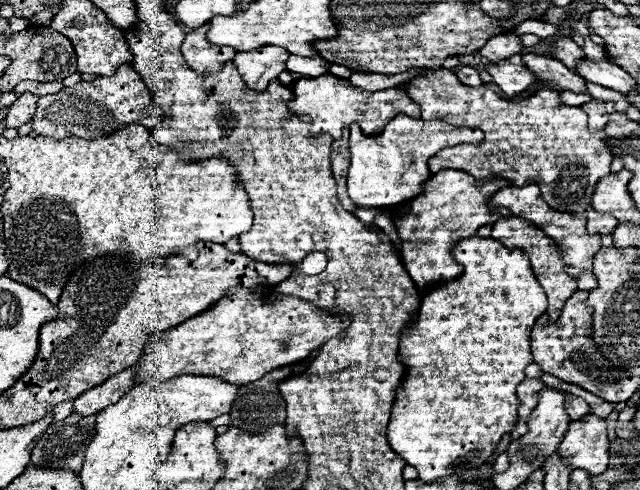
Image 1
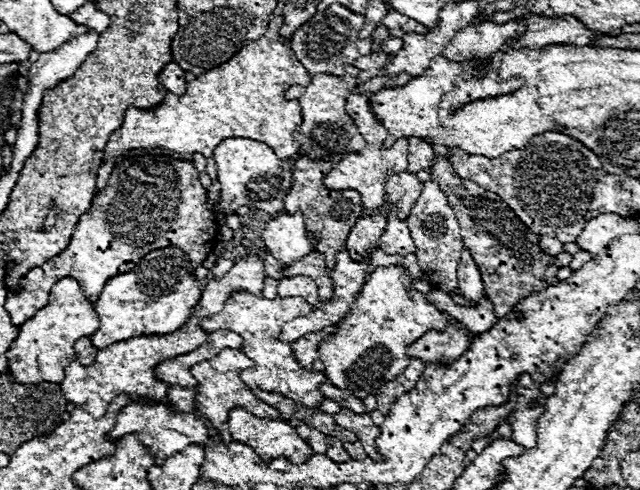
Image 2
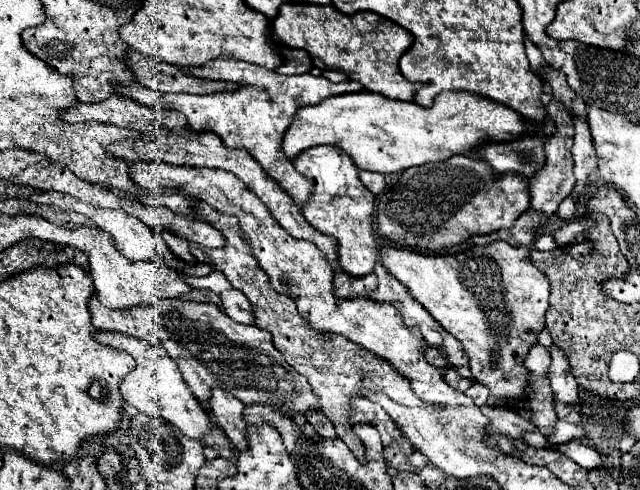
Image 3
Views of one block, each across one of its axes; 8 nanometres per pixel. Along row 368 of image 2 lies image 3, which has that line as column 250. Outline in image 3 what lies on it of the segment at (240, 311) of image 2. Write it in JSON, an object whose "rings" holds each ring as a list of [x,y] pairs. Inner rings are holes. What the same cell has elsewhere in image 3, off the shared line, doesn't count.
{"rings":[[[216,212],[214,226],[226,236],[226,246],[214,250],[214,248],[204,248],[204,246],[192,242],[190,244],[190,252],[200,262],[212,262],[212,268],[214,270],[222,272],[226,276],[226,280],[236,290],[240,290],[242,294],[246,294],[246,298],[250,300],[252,312],[256,316],[256,322],[254,324],[258,328],[268,330],[272,334],[272,344],[276,346],[276,350],[280,350],[284,354],[286,362],[298,374],[302,374],[310,382],[312,392],[320,400],[320,410],[334,424],[338,438],[346,442],[346,446],[354,452],[354,456],[360,462],[364,462],[364,446],[362,446],[360,438],[350,428],[350,414],[348,414],[350,406],[348,406],[348,402],[350,402],[352,394],[358,394],[360,388],[366,388],[366,390],[384,390],[398,404],[418,404],[418,406],[426,406],[426,404],[420,404],[420,400],[412,392],[408,380],[402,378],[390,364],[386,364],[376,354],[364,350],[362,346],[356,346],[348,338],[340,338],[338,334],[324,334],[324,332],[312,330],[312,326],[298,314],[298,308],[294,304],[294,299],[291,296],[278,294],[272,288],[272,284],[268,282],[266,272],[256,262],[252,250],[248,250],[248,242],[242,236],[242,232],[230,228],[230,218],[228,216],[220,220],[220,214]]]}

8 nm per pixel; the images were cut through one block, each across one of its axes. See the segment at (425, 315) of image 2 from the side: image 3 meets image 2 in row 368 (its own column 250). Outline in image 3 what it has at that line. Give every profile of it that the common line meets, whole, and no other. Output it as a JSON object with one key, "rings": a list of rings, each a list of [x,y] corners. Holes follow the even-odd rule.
{"rings":[[[96,294],[88,303],[92,325],[99,330],[124,332],[150,344],[160,344],[178,364],[192,394],[206,402],[212,388],[228,390],[244,404],[262,402],[280,410],[282,414],[306,412],[318,408],[318,398],[312,394],[304,376],[296,374],[284,356],[272,346],[272,334],[258,326],[246,326],[234,322],[214,304],[186,302],[186,300],[162,300],[158,304],[134,306],[132,310],[110,310],[100,304]]]}

